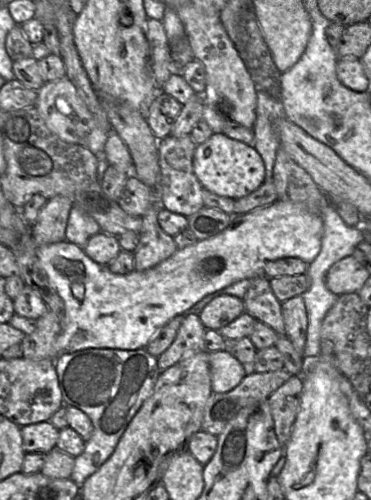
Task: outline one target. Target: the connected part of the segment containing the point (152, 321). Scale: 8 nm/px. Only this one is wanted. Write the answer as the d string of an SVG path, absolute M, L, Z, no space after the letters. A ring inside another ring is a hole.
M277 200L269 206L254 209L242 215L233 216L231 224L217 235L205 240L199 240L193 245L178 249L172 256L150 269L144 271L133 270L132 272L124 275L111 272L108 268L108 265L102 265L94 262L85 254L85 251L82 247L66 240L38 246L37 257L39 263L45 271L50 284L55 288L58 295L62 298L65 304L65 316L63 318L63 324L61 326L61 334L55 342L56 358L62 353L71 353L92 347L111 347L129 350L146 348L148 343L160 331L160 329L164 327L175 316L183 314L184 312L186 312L186 310L190 309L197 302L201 301L205 296L221 290L237 281L243 279L252 279L257 276L264 275L264 267L269 261L286 257L293 257L300 258L309 265L313 262L313 260L316 258L321 250L322 236L323 218L320 215L314 214L309 211L302 203L288 200Z

